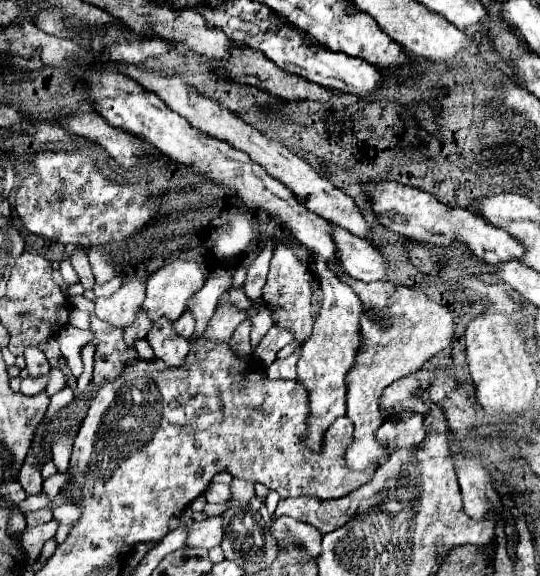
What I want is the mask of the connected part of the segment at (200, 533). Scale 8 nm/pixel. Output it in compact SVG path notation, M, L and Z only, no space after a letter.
M212 517L204 521L192 521L188 525L188 541L186 547L202 547L212 549L222 541L222 519Z

